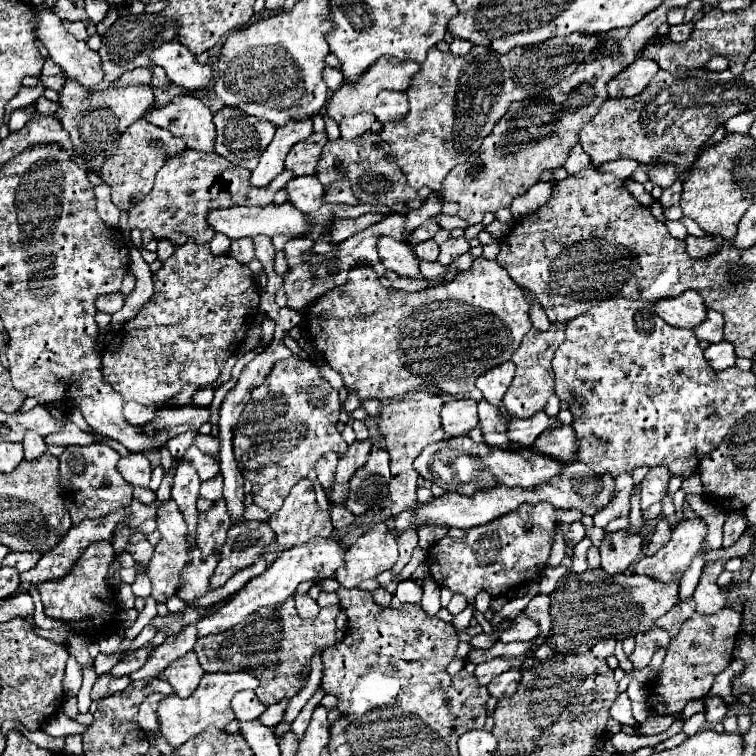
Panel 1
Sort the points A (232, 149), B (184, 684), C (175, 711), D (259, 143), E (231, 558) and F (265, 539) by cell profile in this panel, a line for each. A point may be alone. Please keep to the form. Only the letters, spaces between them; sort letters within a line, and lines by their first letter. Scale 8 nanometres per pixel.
A D
B
C
E F

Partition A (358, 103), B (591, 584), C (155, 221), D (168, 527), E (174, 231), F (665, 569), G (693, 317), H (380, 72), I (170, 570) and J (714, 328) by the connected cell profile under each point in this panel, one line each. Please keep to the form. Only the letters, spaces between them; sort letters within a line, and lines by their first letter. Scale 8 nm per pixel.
A H
B
C E
D I
F
G
J

